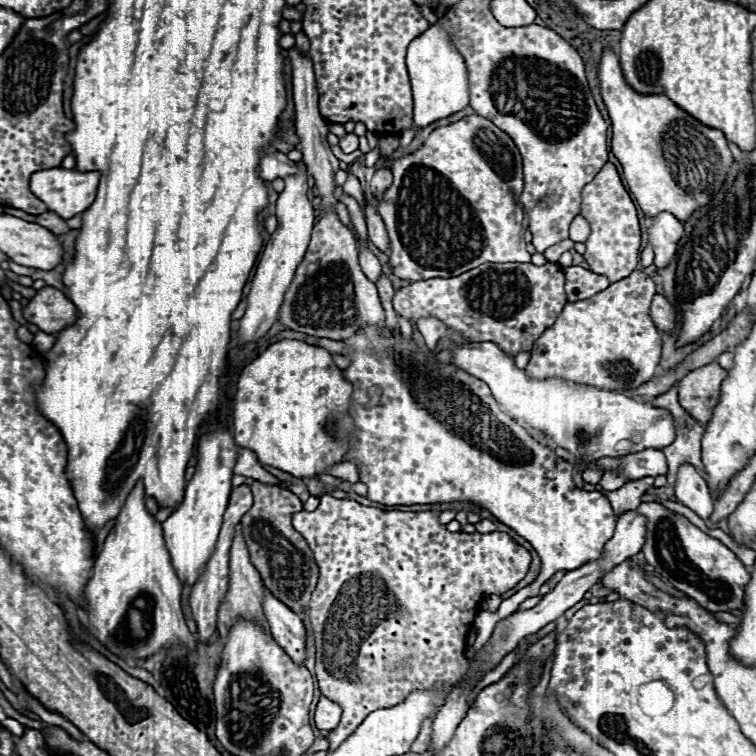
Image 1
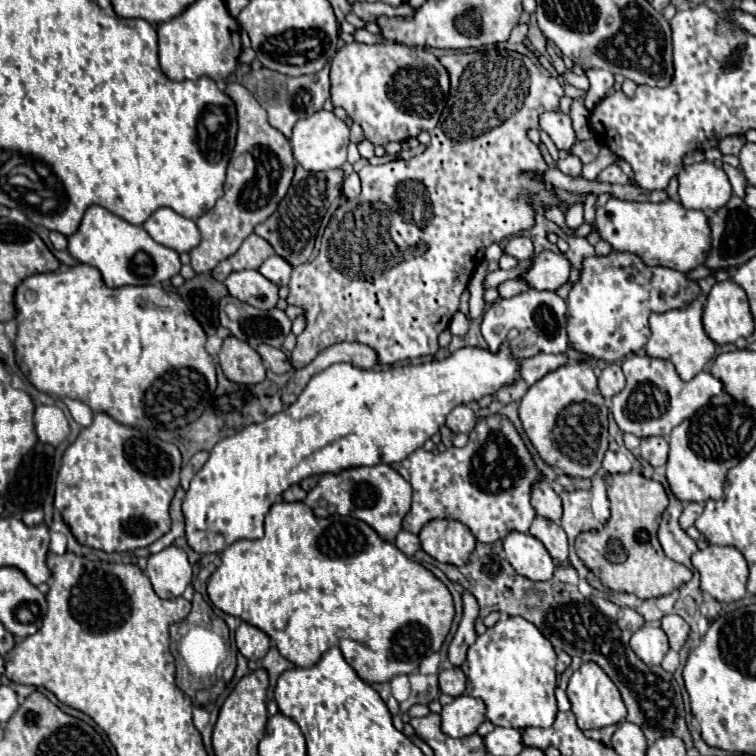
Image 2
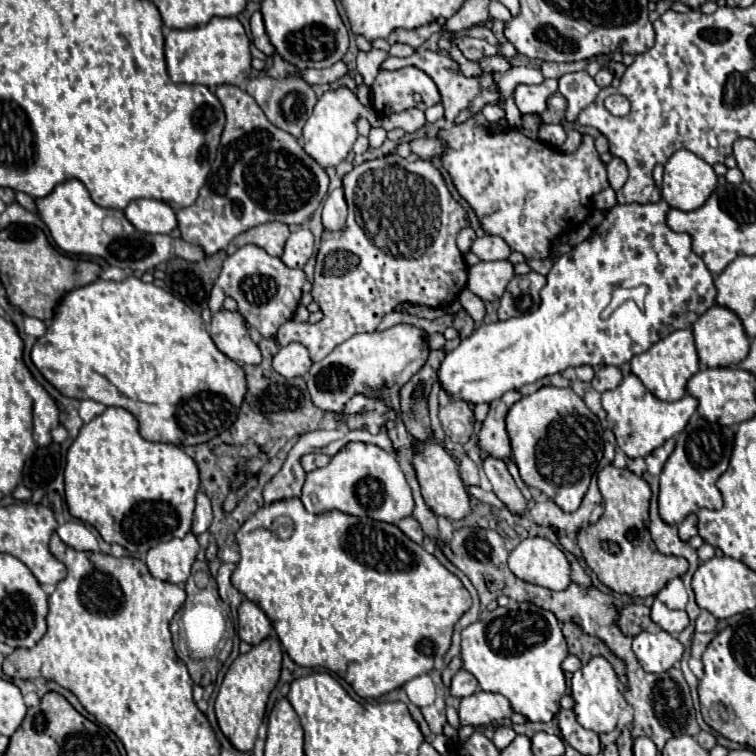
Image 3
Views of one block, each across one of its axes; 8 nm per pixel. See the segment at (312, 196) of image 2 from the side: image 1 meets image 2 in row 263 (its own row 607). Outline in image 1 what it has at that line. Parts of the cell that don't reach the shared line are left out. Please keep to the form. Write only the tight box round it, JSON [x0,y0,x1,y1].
[242,482,314,614]

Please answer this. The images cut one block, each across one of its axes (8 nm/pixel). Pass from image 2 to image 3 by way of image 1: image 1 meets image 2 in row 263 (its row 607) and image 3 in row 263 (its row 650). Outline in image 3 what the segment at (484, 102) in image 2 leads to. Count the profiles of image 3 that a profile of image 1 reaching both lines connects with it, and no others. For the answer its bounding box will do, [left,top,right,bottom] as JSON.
[276,154,468,362]

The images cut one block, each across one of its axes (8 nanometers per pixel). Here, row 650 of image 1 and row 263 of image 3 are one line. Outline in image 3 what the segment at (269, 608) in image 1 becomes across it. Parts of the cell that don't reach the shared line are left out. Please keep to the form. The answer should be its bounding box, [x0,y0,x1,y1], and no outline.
[282,226,314,268]

